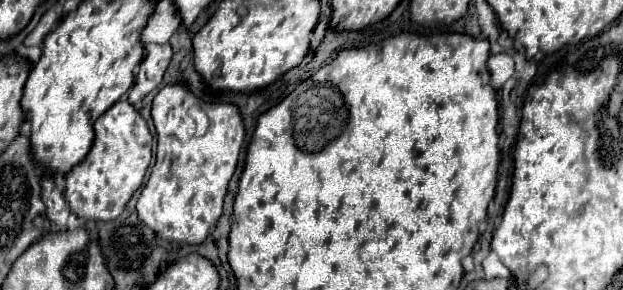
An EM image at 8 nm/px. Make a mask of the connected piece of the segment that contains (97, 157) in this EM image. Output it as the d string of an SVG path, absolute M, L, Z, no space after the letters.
M119 100L117 104L113 104L105 114L95 120L93 128L95 142L89 154L65 176L65 198L77 218L109 222L123 212L135 190L143 184L153 156L153 138L147 128L147 122L127 100Z

